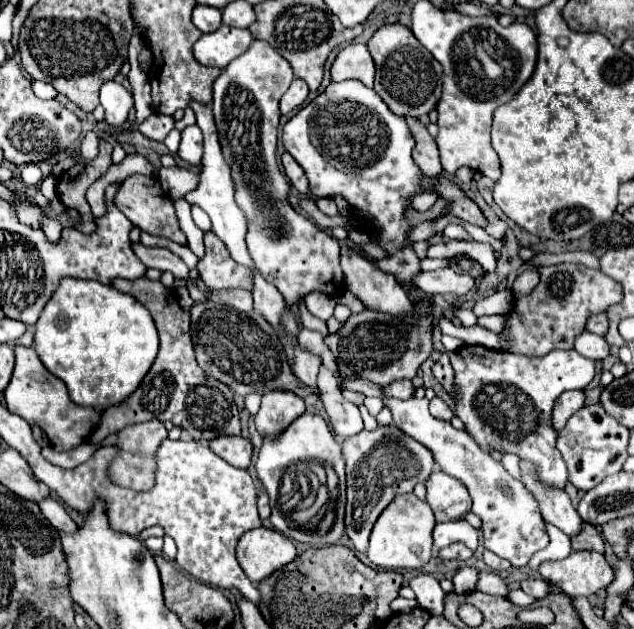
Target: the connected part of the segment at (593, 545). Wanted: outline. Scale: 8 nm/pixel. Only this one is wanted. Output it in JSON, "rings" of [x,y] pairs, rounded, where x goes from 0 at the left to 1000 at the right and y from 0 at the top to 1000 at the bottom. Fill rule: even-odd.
{"rings":[[[920,831],[920,844],[910,854],[901,854],[901,860],[904,860],[907,876],[954,879],[954,860],[951,860],[948,847],[938,838],[932,838],[929,831]]]}

